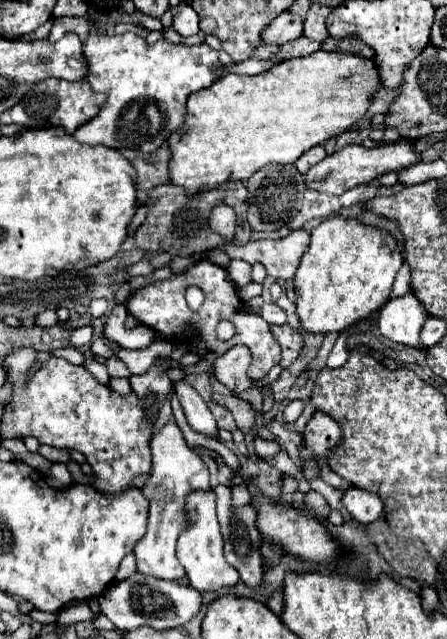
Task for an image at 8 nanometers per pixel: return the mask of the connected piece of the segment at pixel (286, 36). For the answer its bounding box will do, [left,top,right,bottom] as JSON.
[262,12,302,44]

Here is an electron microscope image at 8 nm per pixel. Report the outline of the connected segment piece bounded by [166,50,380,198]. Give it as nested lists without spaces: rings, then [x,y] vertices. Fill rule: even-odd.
[[[318,50],[308,56],[284,60],[256,76],[224,74],[212,86],[188,98],[184,124],[166,138],[172,152],[170,184],[184,188],[188,198],[196,198],[196,194],[212,190],[228,180],[248,180],[266,164],[292,164],[312,146],[338,138],[358,124],[378,88],[380,80],[374,60],[350,52]]]

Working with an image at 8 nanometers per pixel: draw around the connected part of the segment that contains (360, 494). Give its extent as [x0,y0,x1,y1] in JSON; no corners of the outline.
[342,486,382,524]

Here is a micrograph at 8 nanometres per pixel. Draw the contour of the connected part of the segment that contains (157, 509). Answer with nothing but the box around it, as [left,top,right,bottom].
[136,424,208,580]

